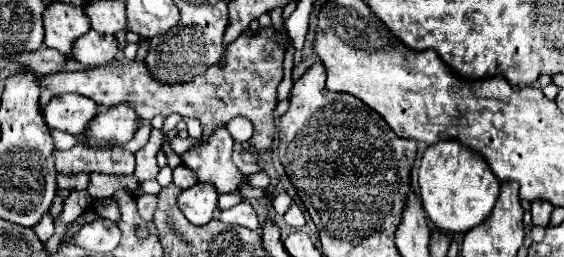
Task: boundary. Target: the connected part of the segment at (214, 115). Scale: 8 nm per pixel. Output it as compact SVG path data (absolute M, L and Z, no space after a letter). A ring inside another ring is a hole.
M272 24L258 28L254 36L240 36L236 42L226 46L224 64L218 62L210 66L202 76L196 76L188 84L158 84L158 80L146 72L142 60L132 60L126 64L114 62L82 72L54 72L50 76L38 76L38 82L44 90L50 90L52 96L74 92L94 100L100 106L128 102L142 120L170 116L174 112L180 116L198 118L204 128L202 138L206 138L218 124L228 124L234 116L246 116L254 124L254 136L250 138L250 144L258 152L264 152L272 144L272 110L276 108L276 88L282 82L282 62L290 44L292 38L286 30L286 24L282 24L280 30L276 30Z

